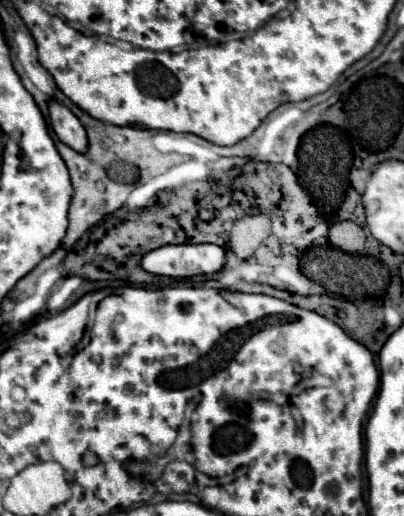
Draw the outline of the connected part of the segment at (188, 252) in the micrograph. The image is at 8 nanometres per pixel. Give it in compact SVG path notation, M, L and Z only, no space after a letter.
M165 245L141 257L141 267L153 275L211 275L223 267L225 249L217 245Z

